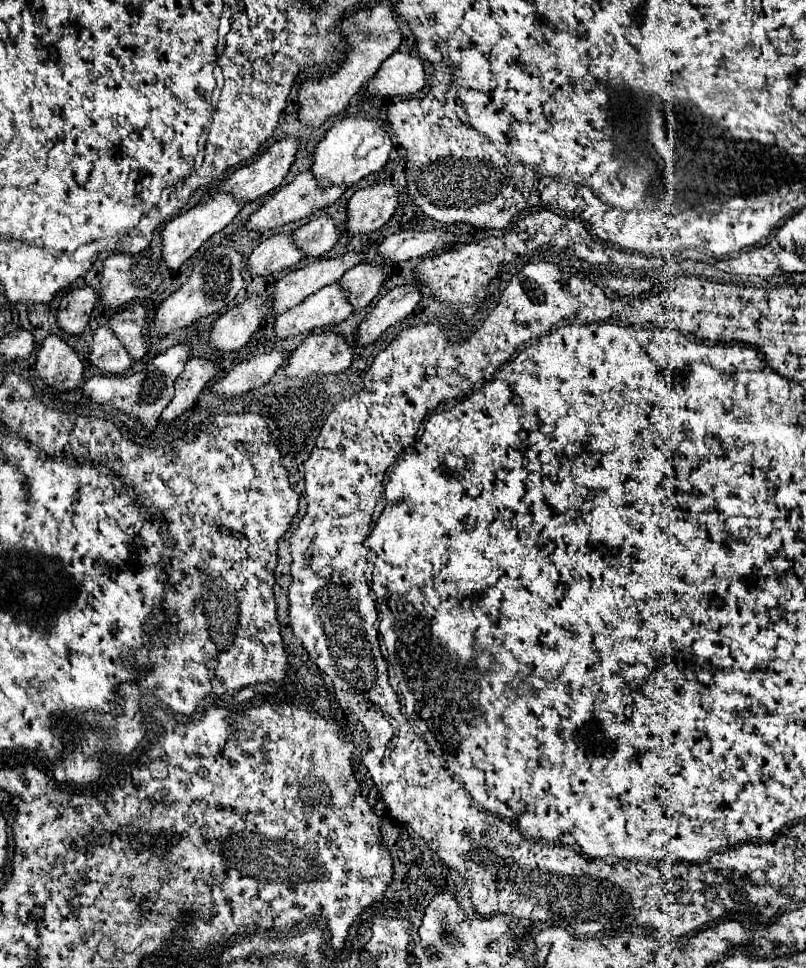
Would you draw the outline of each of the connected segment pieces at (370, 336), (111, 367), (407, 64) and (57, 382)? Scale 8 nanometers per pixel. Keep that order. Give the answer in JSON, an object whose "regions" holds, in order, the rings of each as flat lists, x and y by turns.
{"regions":[[[401,285,401,287,387,291,377,301,373,311,357,327,355,343,357,345,373,343,387,327,405,319,419,301,421,301,421,291,417,291,415,285]],[[103,325,93,333,89,363,99,371,121,375,131,367,133,359,125,347,121,347,121,341,109,331,109,327]],[[395,51,377,75,369,81,361,99,367,97,407,97,425,87,425,67,423,61,411,53]],[[49,335,37,349,35,371,41,381,57,392,83,385,83,361,57,335]]]}

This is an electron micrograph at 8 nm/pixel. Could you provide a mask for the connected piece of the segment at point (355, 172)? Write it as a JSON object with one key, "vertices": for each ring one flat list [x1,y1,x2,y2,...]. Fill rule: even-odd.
{"vertices":[[367,99,357,115,341,117,339,121,335,121,325,139,321,139,321,143,317,145,309,171,315,175,321,189,327,189,331,185,351,187,367,175,379,171,387,163,391,149,391,139,379,121,379,109,375,107,373,99]]}

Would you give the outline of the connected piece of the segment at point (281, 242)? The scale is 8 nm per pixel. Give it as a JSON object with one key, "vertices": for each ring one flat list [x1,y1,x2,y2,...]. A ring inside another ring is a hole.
{"vertices":[[281,233,259,243,251,251,247,261,247,273,253,277,267,277,281,269,297,265,301,259,303,255,301,251,297,251,297,247,293,247,291,235]]}

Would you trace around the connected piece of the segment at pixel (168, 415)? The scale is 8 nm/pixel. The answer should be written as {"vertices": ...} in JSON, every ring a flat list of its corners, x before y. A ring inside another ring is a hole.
{"vertices":[[193,357,187,365,185,371,177,377,175,383,175,397,173,401,165,407,165,411,161,413,159,421,173,421,177,419,183,411,187,411,199,397,199,393,207,387,209,379,213,379,217,373,217,361,215,359,199,359]]}

